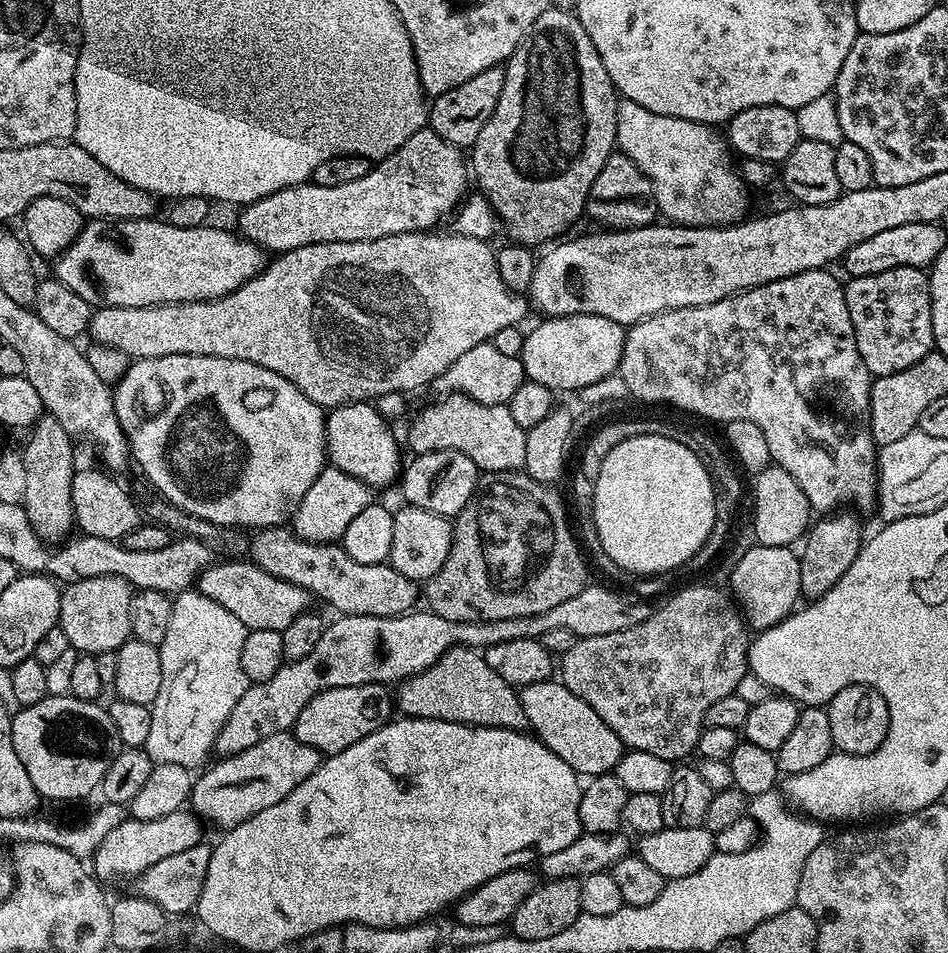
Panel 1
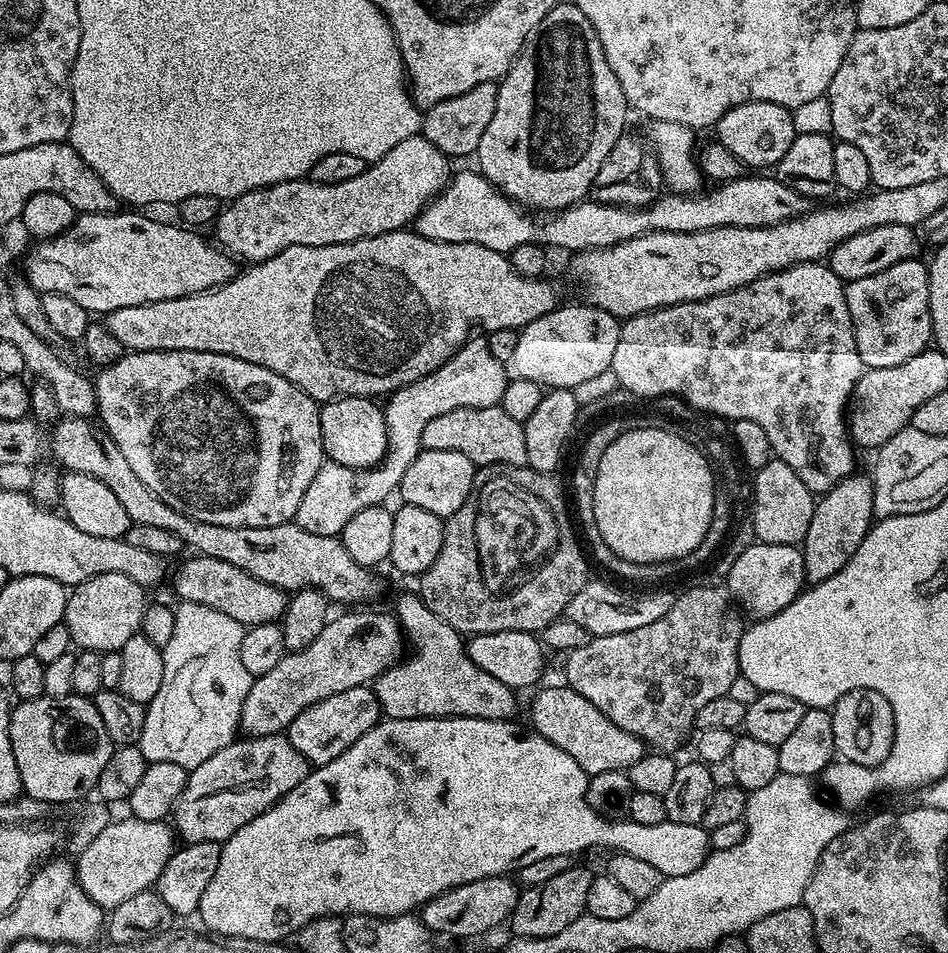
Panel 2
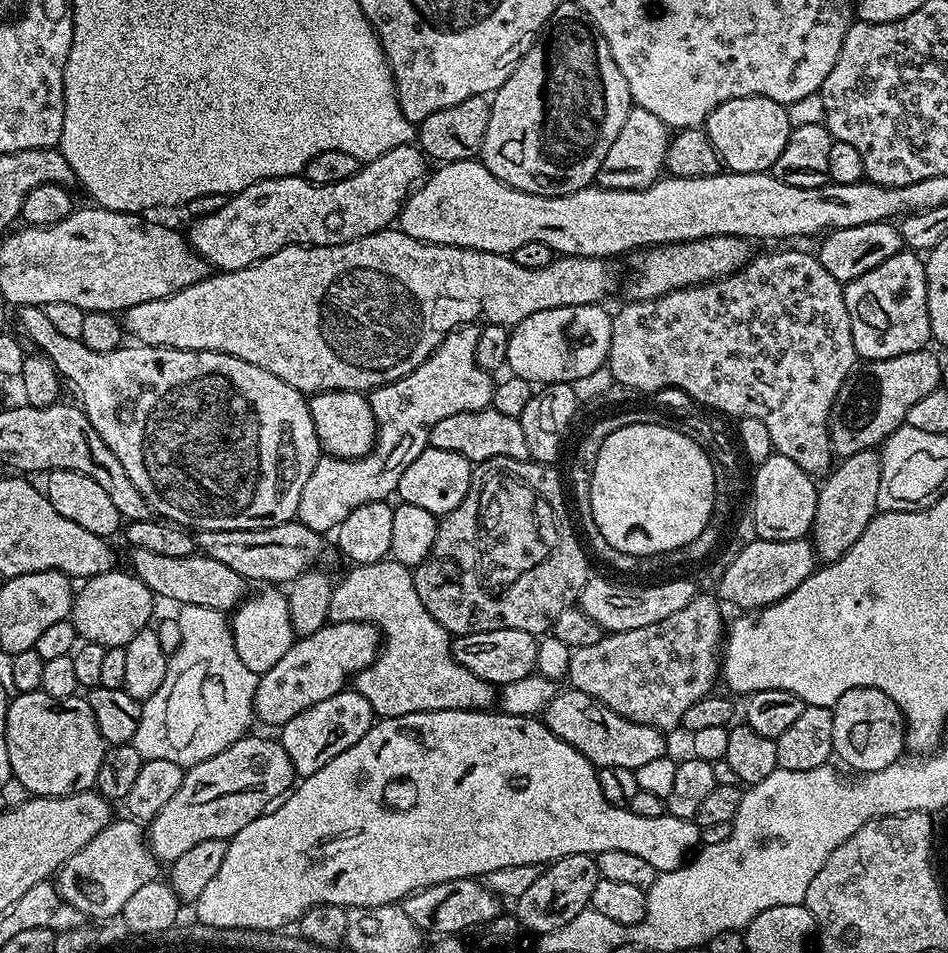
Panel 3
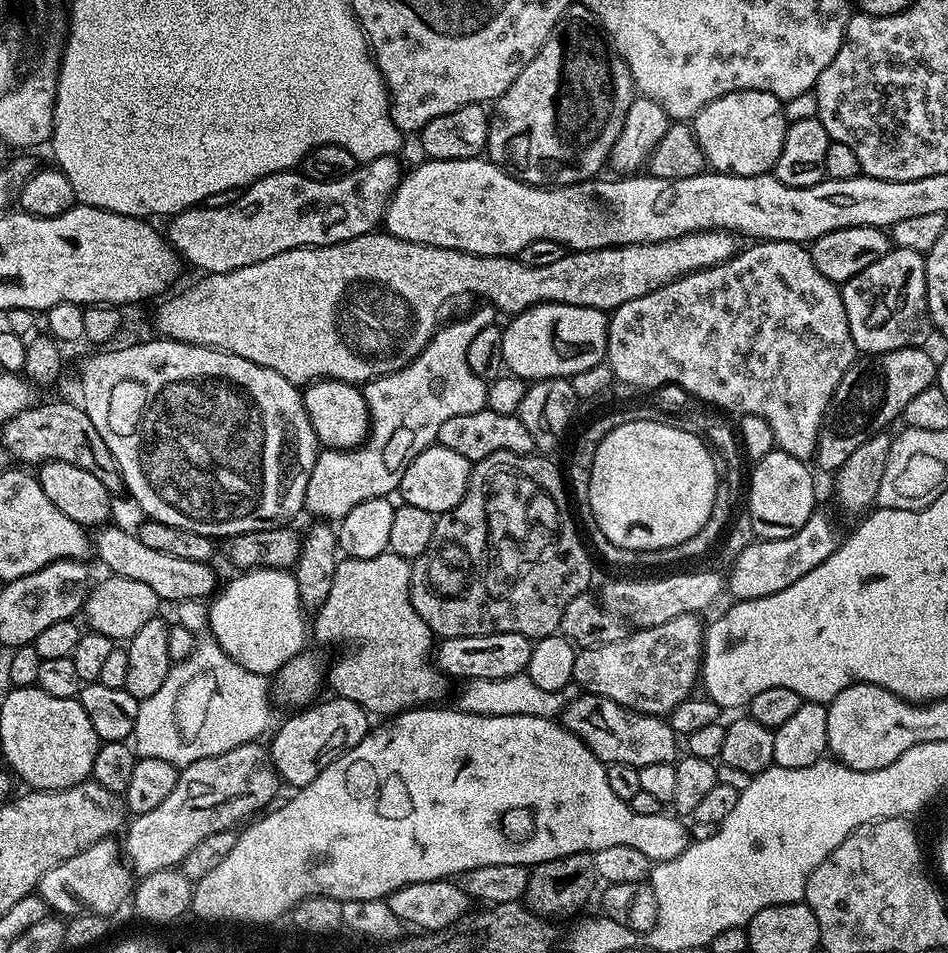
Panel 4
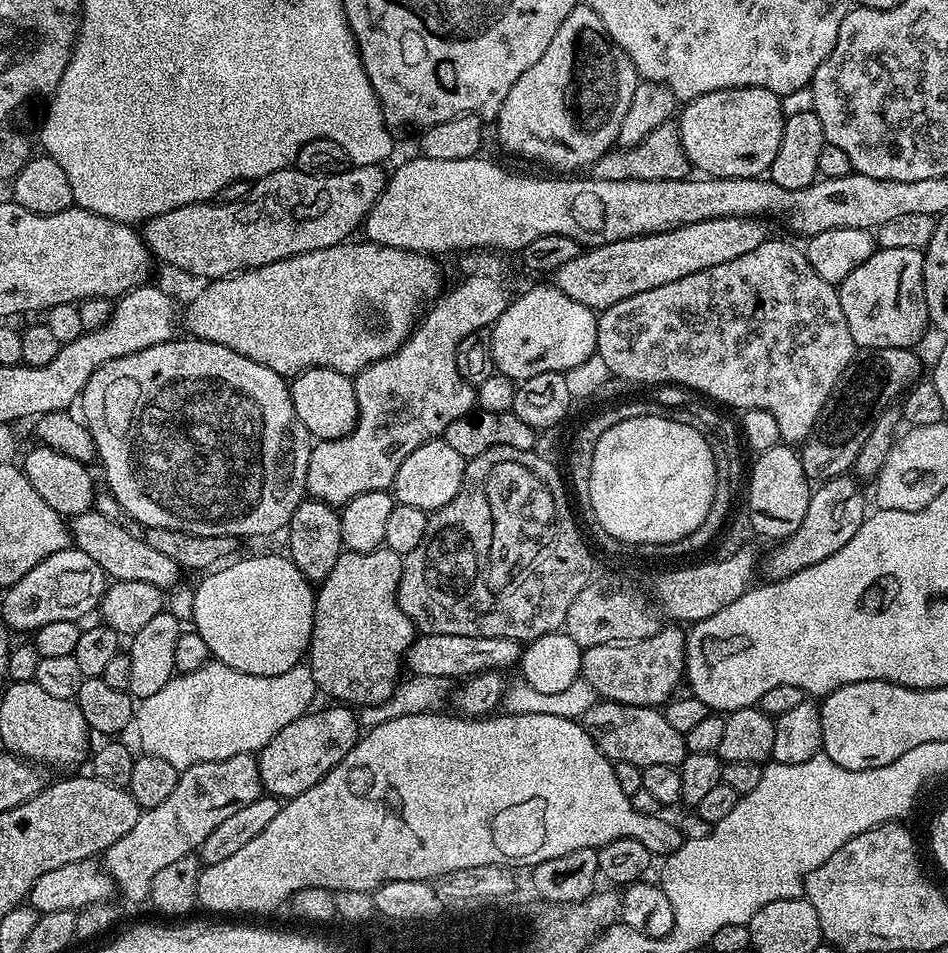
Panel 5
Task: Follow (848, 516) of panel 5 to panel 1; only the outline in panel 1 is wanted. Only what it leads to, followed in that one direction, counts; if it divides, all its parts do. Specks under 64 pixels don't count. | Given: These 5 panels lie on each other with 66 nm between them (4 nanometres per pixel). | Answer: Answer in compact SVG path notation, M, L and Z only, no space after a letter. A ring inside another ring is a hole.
M762 546L746 550L746 555L734 566L730 581L731 595L749 629L763 630L791 616L800 594L800 558L791 547Z

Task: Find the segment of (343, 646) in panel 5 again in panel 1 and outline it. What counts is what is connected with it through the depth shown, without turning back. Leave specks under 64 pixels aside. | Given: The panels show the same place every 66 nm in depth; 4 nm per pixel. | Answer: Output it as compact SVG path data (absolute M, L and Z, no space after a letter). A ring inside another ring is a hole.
M454 647L434 666L399 681L394 692L397 713L418 720L445 720L468 724L471 728L505 728L522 732L528 728L528 719L520 705L517 689L486 666L483 655L474 648Z

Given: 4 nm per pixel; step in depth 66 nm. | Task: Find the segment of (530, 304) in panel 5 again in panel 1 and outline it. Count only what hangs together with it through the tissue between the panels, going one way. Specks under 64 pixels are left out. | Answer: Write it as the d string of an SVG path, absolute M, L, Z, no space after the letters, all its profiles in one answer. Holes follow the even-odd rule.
M570 314L541 319L541 324L524 338L520 361L527 379L560 392L579 393L590 382L602 382L619 369L624 349L625 325L598 314Z

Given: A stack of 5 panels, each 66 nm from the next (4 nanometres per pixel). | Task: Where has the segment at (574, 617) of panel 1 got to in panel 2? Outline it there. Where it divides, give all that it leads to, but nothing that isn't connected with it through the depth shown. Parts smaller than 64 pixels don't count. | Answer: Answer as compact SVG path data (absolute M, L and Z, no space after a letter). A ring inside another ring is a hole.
M596 578L589 579L588 584L582 586L574 598L570 598L570 606L566 606L564 611L566 619L578 622L578 626L582 626L592 637L626 634L626 630L639 630L641 626L650 626L650 622L658 622L658 618L662 618L662 614L666 614L666 610L670 610L676 601L673 593L664 592L668 590L629 590L612 584ZM344 610L341 616L333 615L328 624L306 646L306 650L288 652L274 670L266 670L266 674L255 677L250 686L250 694L246 694L246 702L242 702L242 718L240 732L245 737L281 735L306 710L306 706L314 706L314 702L322 702L322 698L330 698L330 694L342 694L342 690L363 688L371 685L386 671L399 664L406 652L406 637L395 615L384 612L368 612L372 610Z

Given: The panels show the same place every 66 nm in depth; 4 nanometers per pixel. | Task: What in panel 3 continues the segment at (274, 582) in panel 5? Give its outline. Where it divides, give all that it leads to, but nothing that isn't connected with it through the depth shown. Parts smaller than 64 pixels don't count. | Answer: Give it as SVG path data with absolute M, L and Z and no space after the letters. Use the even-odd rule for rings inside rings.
M268 586L257 596L249 595L240 607L231 613L232 637L234 650L238 650L238 658L246 665L246 670L263 674L290 650L294 643L294 633L290 622L288 597L279 587Z

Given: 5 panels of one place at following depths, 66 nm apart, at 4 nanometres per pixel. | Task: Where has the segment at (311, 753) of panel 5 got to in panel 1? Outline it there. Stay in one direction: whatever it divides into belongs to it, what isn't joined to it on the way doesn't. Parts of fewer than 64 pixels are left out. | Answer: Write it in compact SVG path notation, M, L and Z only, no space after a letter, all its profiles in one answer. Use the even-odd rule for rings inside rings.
M363 684L362 686L338 686L334 690L322 690L302 706L294 725L294 735L298 742L314 746L325 757L338 754L354 742L374 734L394 716L394 696L383 684Z

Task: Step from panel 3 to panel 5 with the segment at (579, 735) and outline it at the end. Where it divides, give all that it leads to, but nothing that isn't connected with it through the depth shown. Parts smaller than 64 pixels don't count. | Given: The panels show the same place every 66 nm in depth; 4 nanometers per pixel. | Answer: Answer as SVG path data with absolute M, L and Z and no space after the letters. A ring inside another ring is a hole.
M601 699L600 704L585 707L584 729L594 738L598 750L613 762L634 762L634 766L678 766L688 755L684 733L673 730L660 708L626 706L613 700Z

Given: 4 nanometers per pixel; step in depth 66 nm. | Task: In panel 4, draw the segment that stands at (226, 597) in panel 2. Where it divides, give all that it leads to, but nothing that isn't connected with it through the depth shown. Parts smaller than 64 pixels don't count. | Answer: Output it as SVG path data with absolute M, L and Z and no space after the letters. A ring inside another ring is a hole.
M109 522L97 527L94 532L94 556L96 552L97 558L108 567L111 575L143 582L154 590L154 594L158 594L161 602L203 601L217 591L218 583L211 563L190 562L187 558L174 558L174 554L162 554L162 550L150 550L150 546L142 546L135 531L128 529L127 532L124 528L115 528L114 524Z

